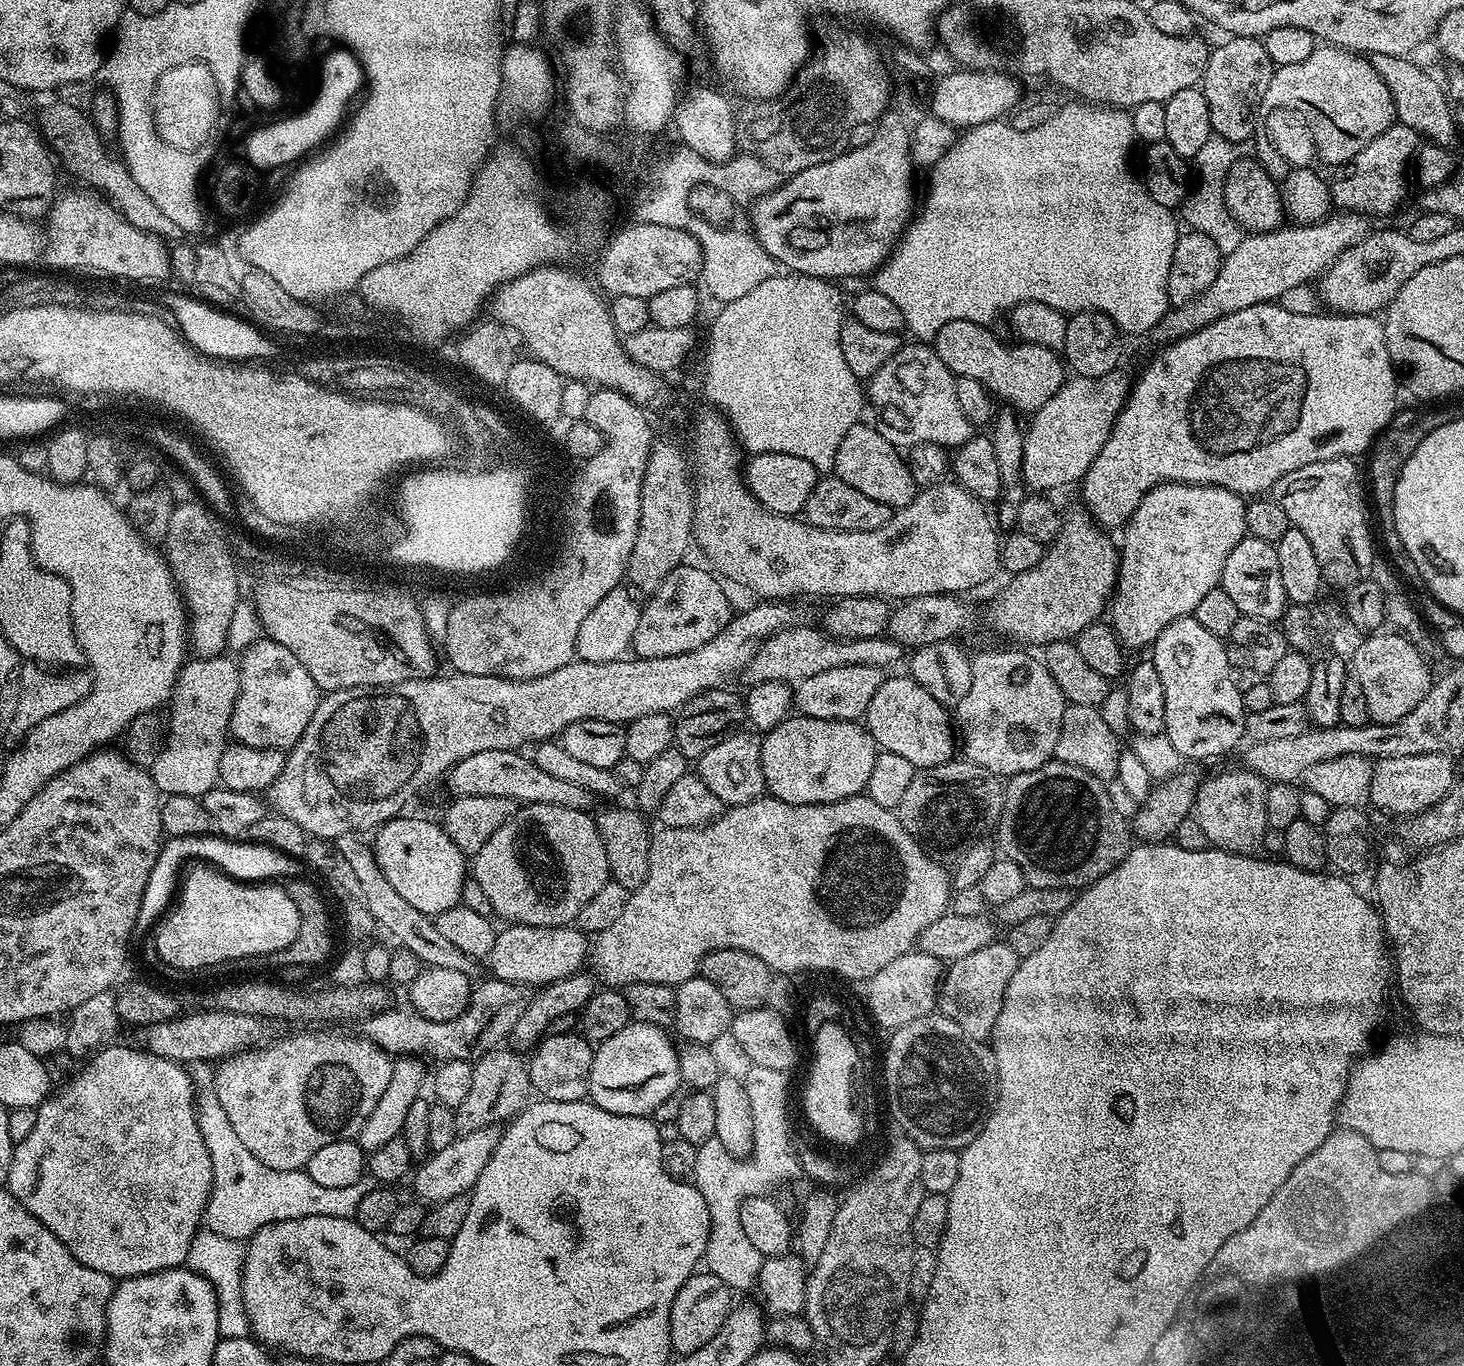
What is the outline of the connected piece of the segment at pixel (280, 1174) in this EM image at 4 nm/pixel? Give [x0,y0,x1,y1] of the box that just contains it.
[196,1090,369,1242]

